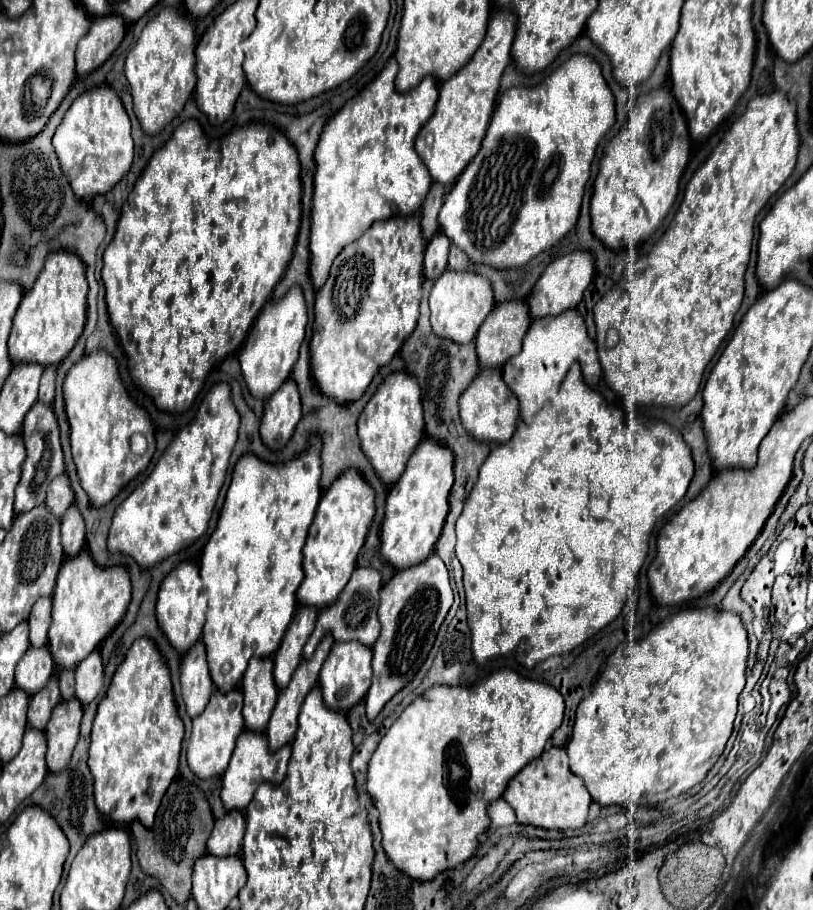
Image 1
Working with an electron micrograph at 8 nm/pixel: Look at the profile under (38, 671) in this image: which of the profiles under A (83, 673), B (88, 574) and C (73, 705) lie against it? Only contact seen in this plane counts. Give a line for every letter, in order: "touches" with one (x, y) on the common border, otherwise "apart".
A: apart
B: touches (52, 656)
C: apart

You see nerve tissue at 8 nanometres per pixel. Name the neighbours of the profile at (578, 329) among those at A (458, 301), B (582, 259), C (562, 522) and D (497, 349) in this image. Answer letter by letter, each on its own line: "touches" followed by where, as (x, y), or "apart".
A: apart
B: touches (554, 316)
C: touches (585, 380)
D: touches (521, 345)

